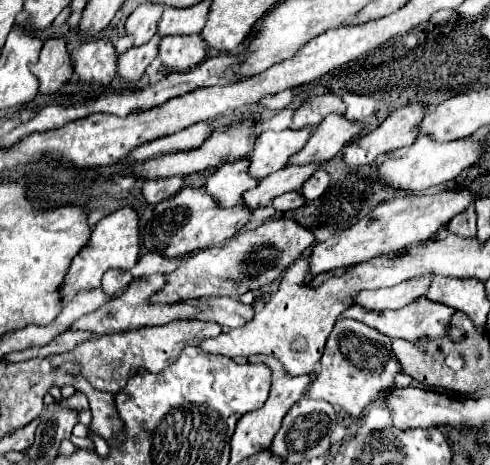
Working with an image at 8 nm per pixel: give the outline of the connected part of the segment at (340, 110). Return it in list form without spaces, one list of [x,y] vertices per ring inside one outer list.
[[[338,95],[312,97],[306,105],[296,109],[292,129],[318,127],[320,121],[324,121],[324,117],[330,115],[330,113],[336,113],[336,115],[344,115],[346,113],[346,105],[344,105],[344,101]]]

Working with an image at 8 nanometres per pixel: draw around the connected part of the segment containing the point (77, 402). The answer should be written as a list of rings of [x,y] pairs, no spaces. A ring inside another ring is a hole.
[[[78,391],[74,397],[62,399],[62,401],[60,401],[60,407],[70,409],[70,411],[82,411],[82,409],[88,409],[88,399]]]

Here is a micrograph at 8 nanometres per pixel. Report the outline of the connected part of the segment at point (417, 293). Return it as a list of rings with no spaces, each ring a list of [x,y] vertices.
[[[422,277],[422,279],[410,279],[404,281],[396,287],[388,287],[388,289],[376,289],[376,291],[360,291],[354,299],[356,305],[364,307],[366,311],[386,311],[386,309],[400,309],[408,303],[412,303],[414,299],[426,295],[428,291],[428,283],[432,281],[432,277]]]

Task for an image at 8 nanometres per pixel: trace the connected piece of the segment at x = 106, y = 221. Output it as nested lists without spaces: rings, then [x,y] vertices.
[[[118,209],[106,217],[102,217],[90,233],[88,243],[82,251],[72,259],[72,265],[62,283],[62,301],[68,301],[72,295],[88,289],[100,287],[102,275],[108,269],[132,269],[140,255],[140,235],[138,235],[138,215],[134,209]]]

